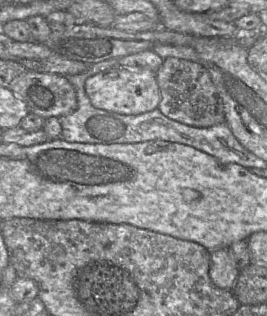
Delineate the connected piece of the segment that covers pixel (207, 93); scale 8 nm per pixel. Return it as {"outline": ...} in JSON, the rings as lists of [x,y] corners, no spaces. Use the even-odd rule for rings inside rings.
{"outline":[[[169,57],[156,72],[156,79],[161,95],[158,108],[166,117],[200,128],[226,123],[223,100],[200,63]]]}

